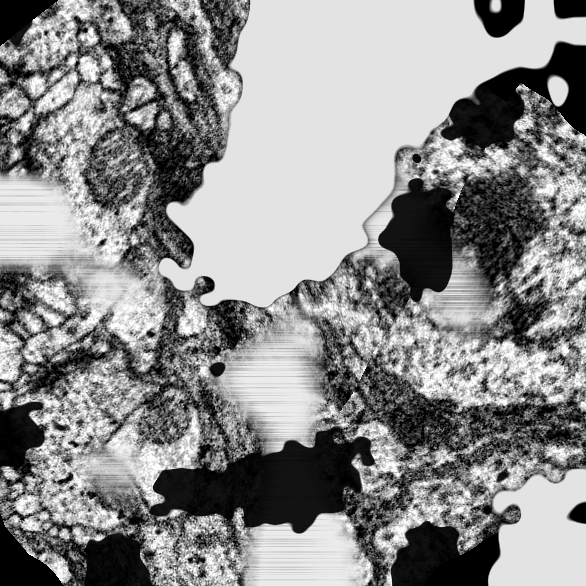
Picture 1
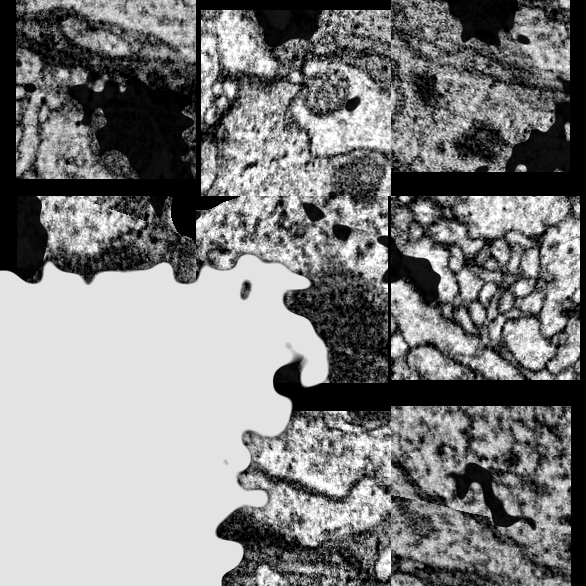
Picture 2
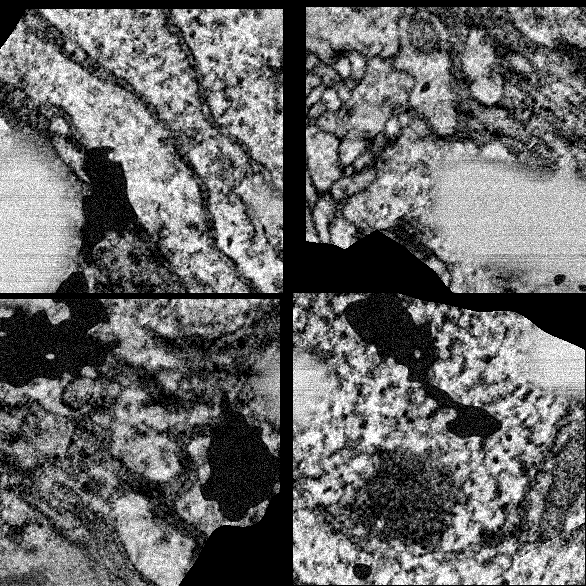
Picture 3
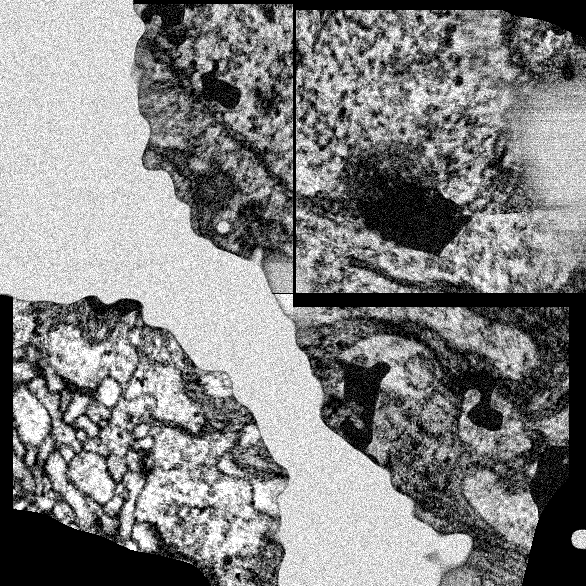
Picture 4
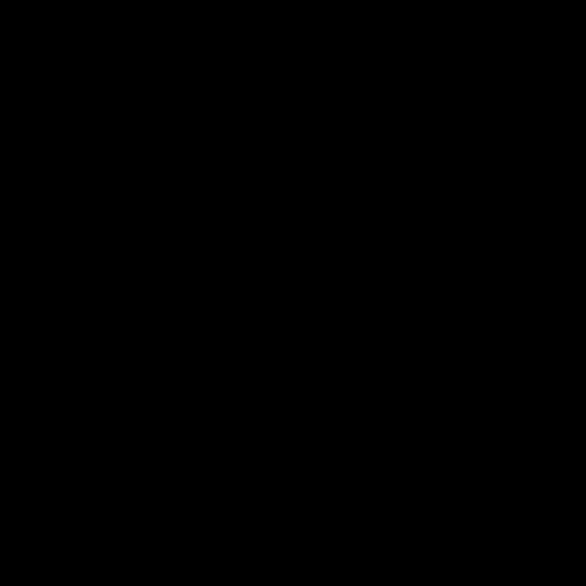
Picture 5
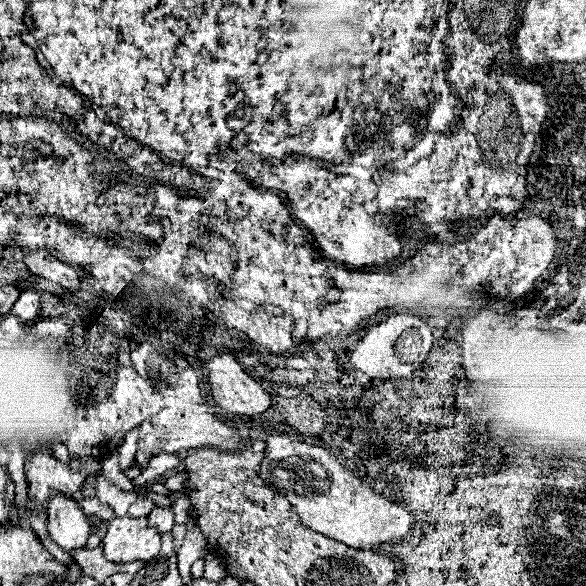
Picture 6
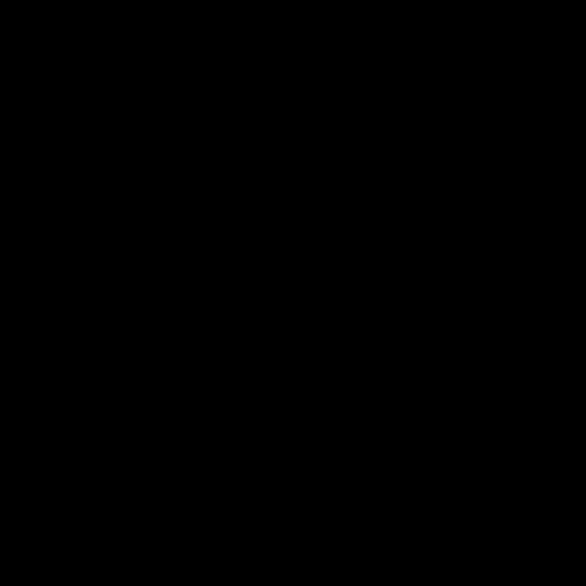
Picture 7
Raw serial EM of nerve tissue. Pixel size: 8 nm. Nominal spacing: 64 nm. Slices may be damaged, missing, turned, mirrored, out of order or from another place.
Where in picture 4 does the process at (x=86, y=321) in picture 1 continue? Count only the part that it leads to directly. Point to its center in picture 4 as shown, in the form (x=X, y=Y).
(x=120, y=437)

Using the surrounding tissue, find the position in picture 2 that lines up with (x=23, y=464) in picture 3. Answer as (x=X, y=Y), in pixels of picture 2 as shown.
(x=396, y=26)

